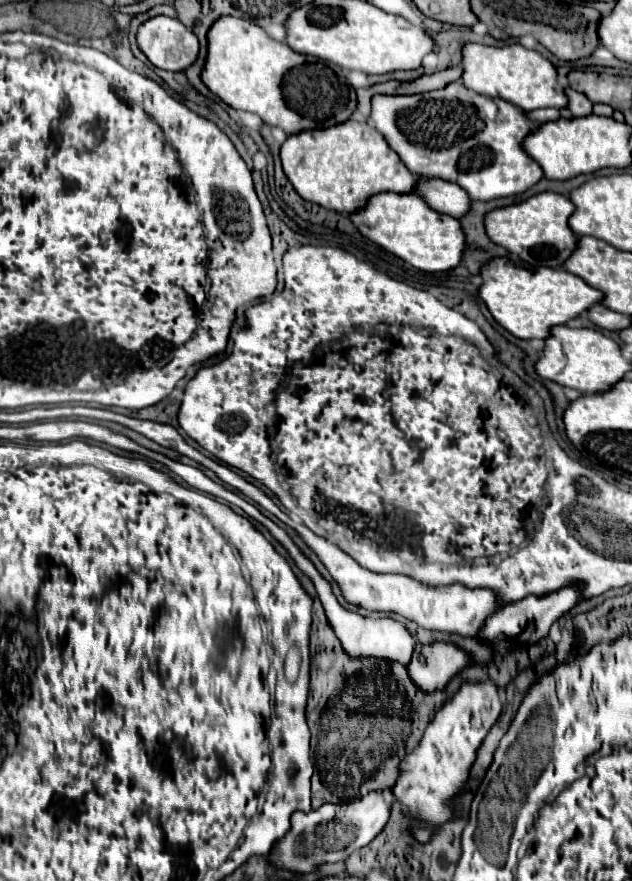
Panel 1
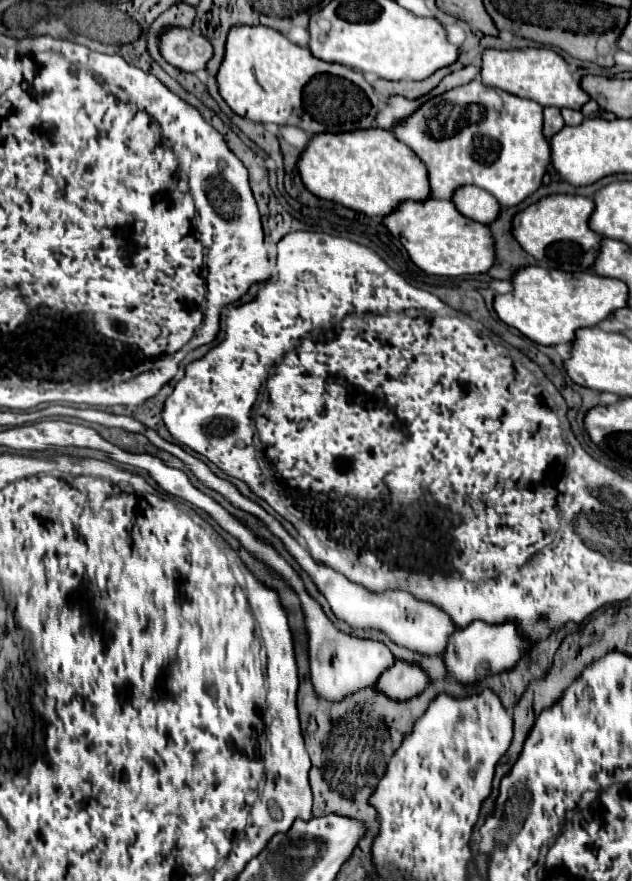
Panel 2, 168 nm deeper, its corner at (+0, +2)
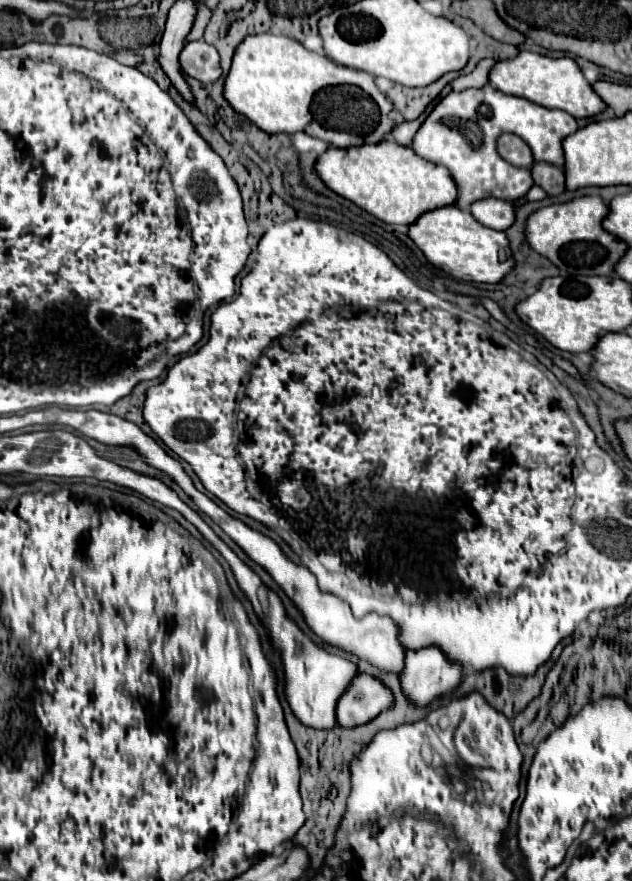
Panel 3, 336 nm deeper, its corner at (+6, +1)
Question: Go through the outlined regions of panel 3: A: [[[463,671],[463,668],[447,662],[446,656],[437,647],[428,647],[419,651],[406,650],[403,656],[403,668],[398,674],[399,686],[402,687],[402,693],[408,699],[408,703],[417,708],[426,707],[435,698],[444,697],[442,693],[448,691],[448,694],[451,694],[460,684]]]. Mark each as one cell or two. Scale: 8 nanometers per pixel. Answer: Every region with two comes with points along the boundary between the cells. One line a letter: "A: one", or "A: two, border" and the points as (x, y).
A: one

